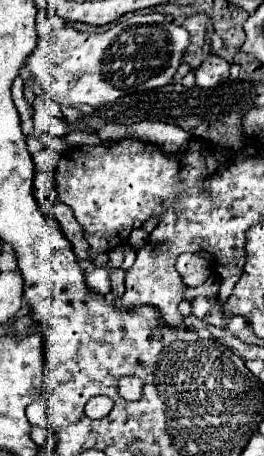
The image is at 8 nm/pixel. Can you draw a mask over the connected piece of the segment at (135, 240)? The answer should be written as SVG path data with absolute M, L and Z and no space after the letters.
M142 228L132 230L129 236L129 244L137 251L148 242L149 234Z

